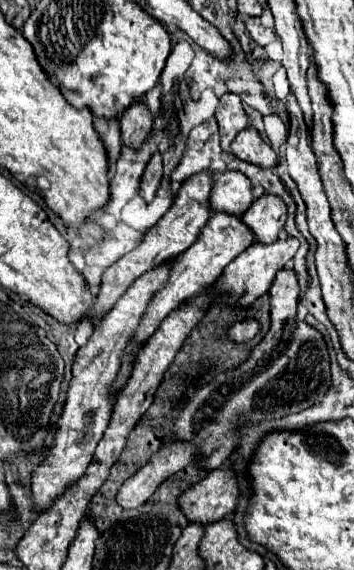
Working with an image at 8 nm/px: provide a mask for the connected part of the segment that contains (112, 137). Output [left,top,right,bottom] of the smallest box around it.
[95,116,121,166]

